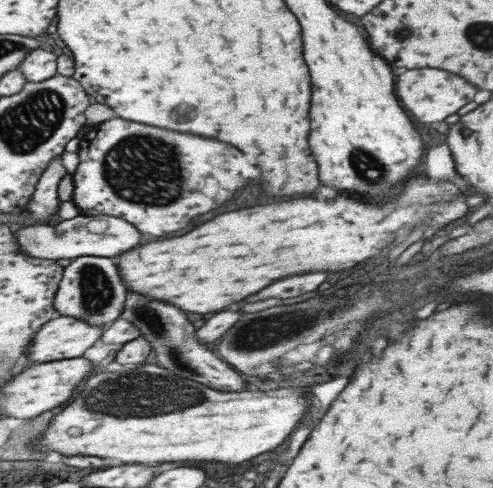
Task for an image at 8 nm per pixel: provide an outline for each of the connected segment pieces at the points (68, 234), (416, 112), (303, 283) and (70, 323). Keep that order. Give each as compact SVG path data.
M75 216L63 222L49 224L33 224L19 228L13 232L17 252L27 254L31 258L47 258L47 260L59 260L59 258L77 258L77 256L115 256L121 254L133 246L139 244L139 232L129 226L121 218L113 216Z
M421 68L421 70L407 70L395 80L395 94L401 102L401 106L419 122L431 124L431 122L441 122L447 116L455 114L461 106L473 100L475 88L471 84L465 84L463 78L453 76L449 72L441 70L431 70L431 68Z
M305 272L305 274L287 276L287 278L275 280L269 288L265 288L261 292L255 292L245 302L257 302L257 300L267 300L267 298L277 298L277 300L295 298L299 294L305 294L305 292L315 290L325 280L327 280L327 274L325 272Z
M57 316L45 322L33 336L27 358L31 364L45 364L55 360L73 360L101 338L103 330L83 324L81 320L69 316Z

